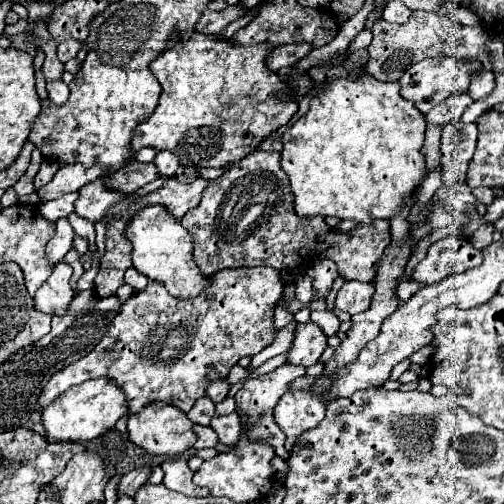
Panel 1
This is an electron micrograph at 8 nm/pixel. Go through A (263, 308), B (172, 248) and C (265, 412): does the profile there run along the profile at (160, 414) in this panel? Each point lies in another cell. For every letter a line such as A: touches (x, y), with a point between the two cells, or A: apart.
A: touches (160, 401)
B: apart
C: apart

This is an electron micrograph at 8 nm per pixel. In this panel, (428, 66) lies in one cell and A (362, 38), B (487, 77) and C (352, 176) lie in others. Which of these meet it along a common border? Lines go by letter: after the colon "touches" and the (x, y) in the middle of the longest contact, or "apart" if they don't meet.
A: apart
B: touches (470, 77)
C: touches (408, 100)

